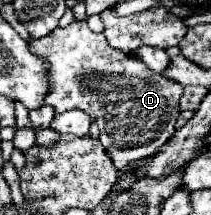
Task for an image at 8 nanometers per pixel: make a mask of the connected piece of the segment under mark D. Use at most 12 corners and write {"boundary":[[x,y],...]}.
{"boundary":[[87,21],[31,39],[55,113],[97,117],[119,171],[175,132],[183,87]]}

